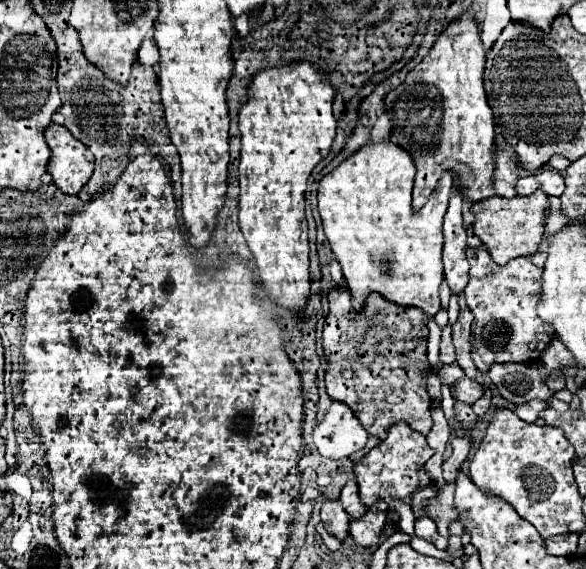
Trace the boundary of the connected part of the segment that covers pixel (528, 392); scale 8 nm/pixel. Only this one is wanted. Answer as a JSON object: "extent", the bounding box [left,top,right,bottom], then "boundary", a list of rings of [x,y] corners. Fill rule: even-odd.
{"extent":[488,363,552,403],"boundary":[[[494,363],[488,369],[488,377],[510,403],[524,403],[532,399],[550,399],[552,391],[540,381],[540,373],[534,365],[514,365],[514,363]]]}

